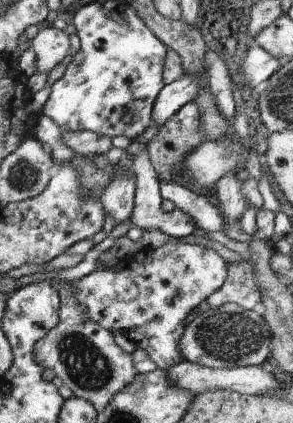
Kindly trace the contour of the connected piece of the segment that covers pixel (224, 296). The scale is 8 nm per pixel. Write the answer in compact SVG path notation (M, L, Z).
M245 261L226 263L229 276L226 284L216 293L211 293L206 301L211 308L219 308L227 303L235 303L243 309L252 310L261 300L261 293L253 283L253 267Z

